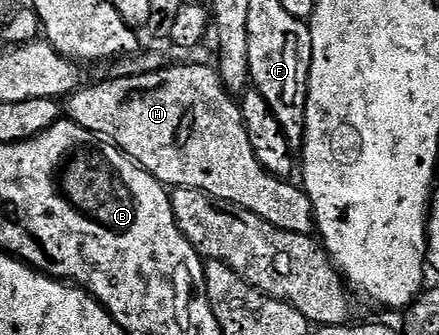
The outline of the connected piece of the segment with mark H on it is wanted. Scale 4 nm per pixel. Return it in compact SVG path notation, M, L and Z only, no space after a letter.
M169 65L155 73L141 73L135 77L111 76L110 81L98 81L87 89L79 87L65 98L65 116L121 149L130 160L167 187L199 189L219 203L252 211L252 215L272 223L272 227L311 236L316 229L314 208L305 189L272 176L256 159L252 143L248 143L248 131L244 127L239 102L222 86L217 72L206 65Z

